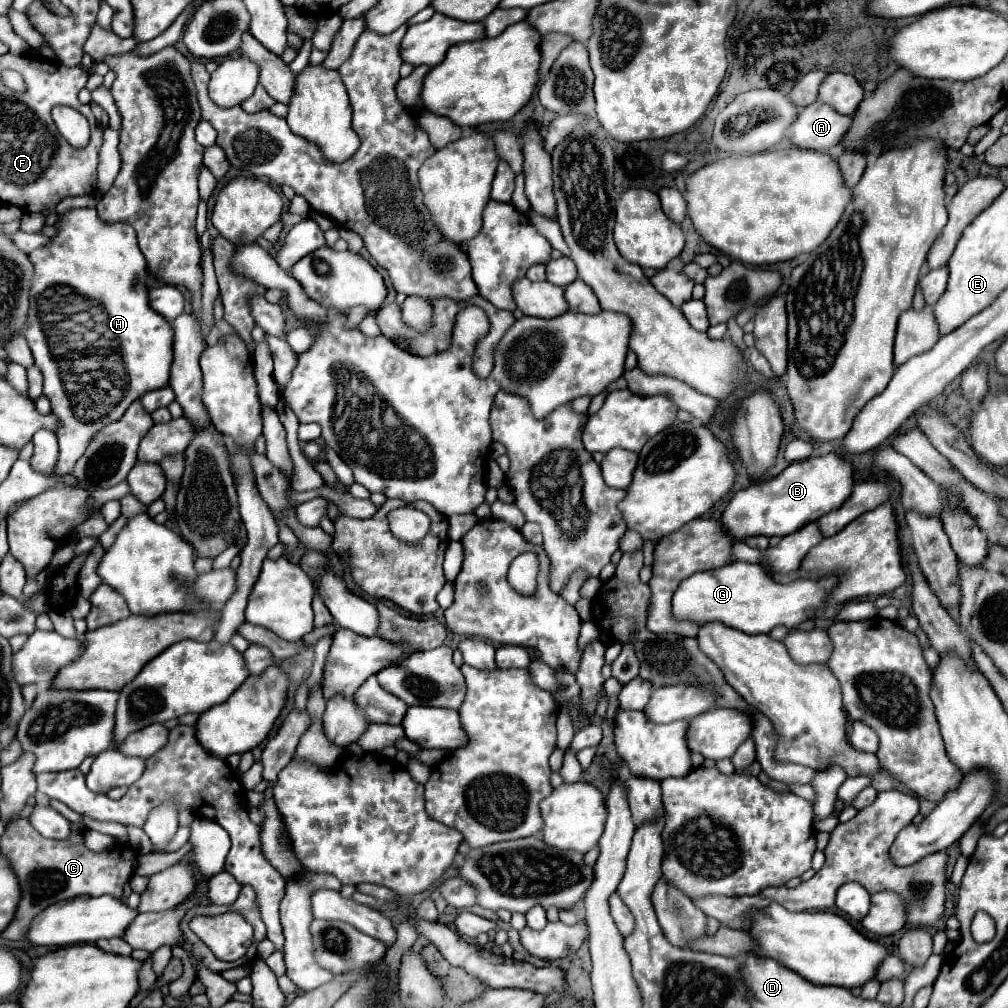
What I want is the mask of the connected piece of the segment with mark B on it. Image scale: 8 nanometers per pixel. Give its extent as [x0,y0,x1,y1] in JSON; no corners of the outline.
[720,452,852,540]

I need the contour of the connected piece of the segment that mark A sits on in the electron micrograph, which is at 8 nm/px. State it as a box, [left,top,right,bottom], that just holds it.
[788,100,852,150]

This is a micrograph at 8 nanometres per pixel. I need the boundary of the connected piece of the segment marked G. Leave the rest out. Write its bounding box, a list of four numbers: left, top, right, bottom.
[672,562,838,634]

